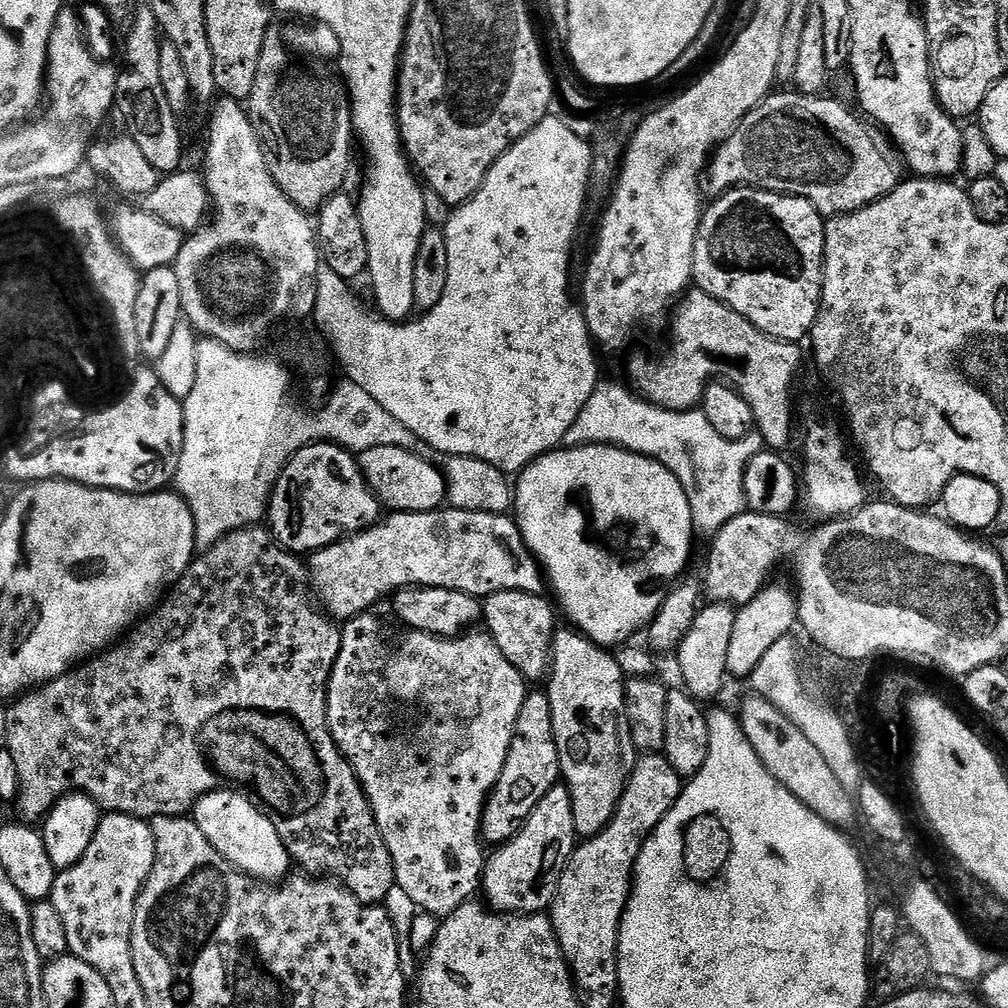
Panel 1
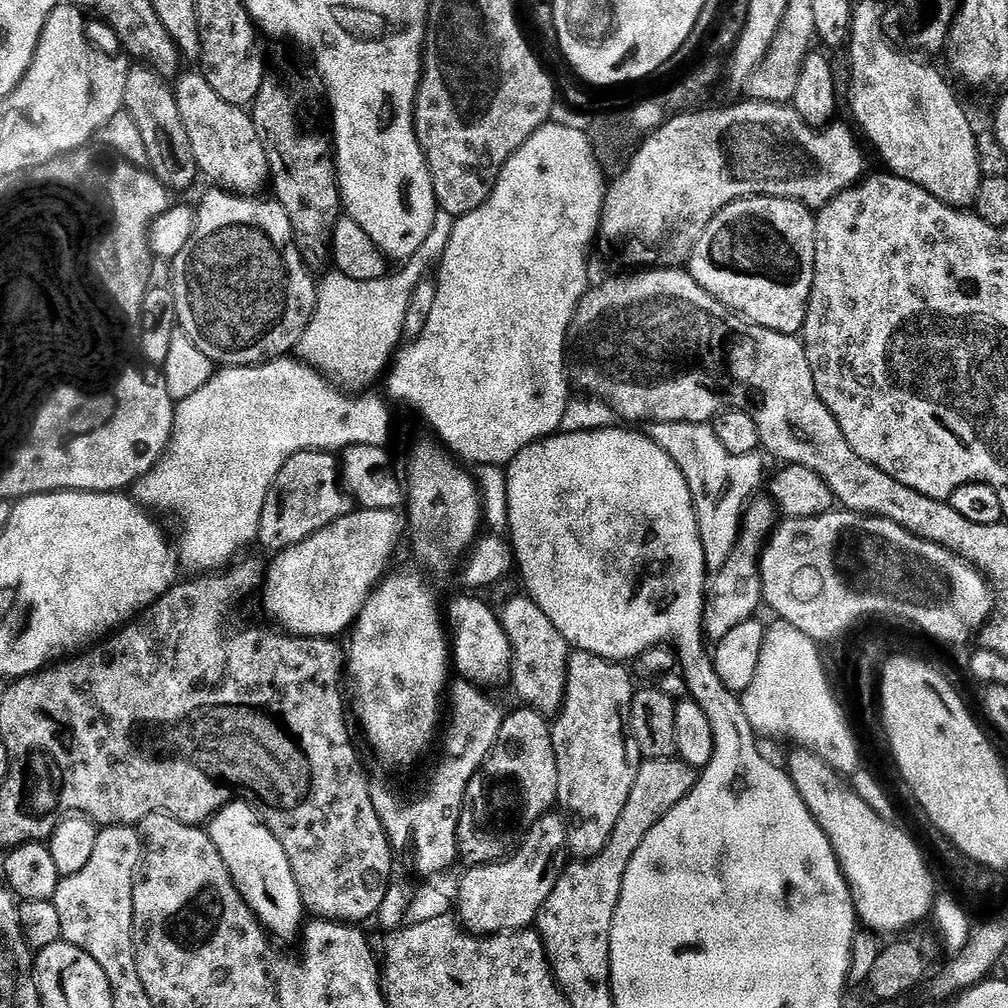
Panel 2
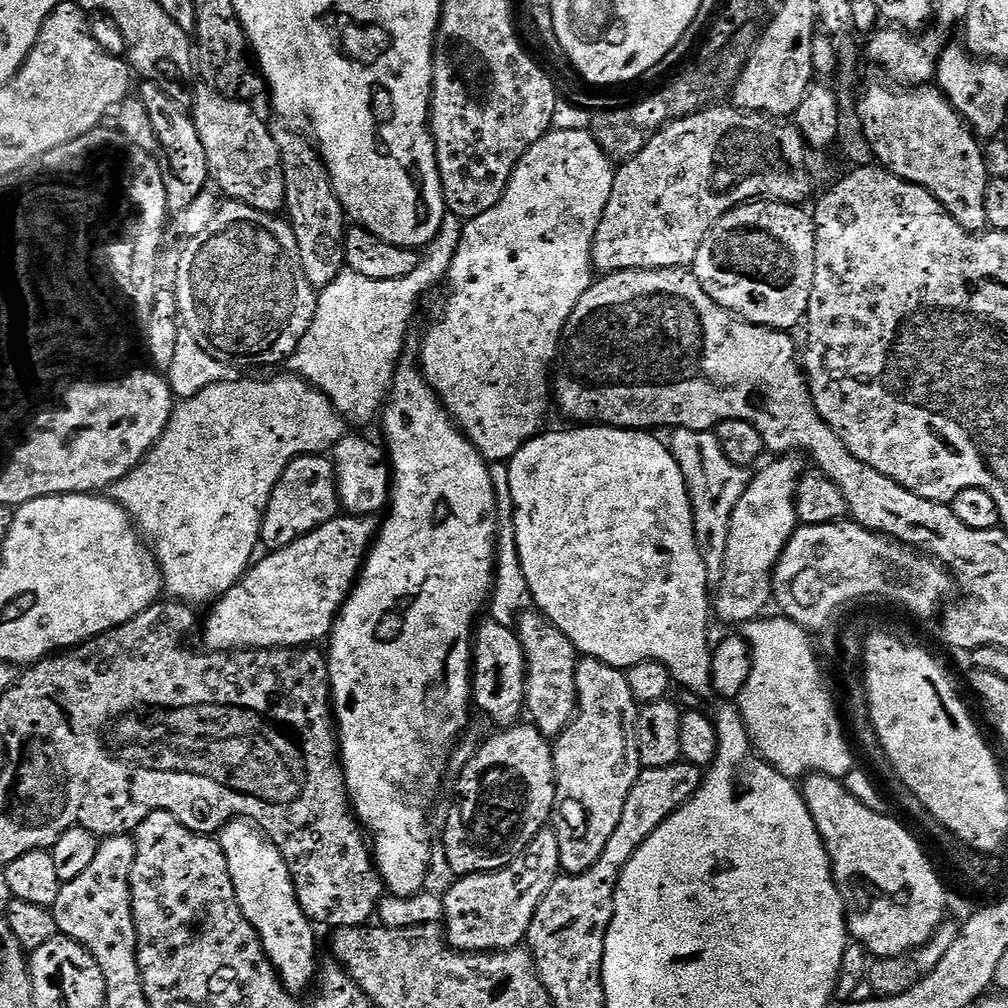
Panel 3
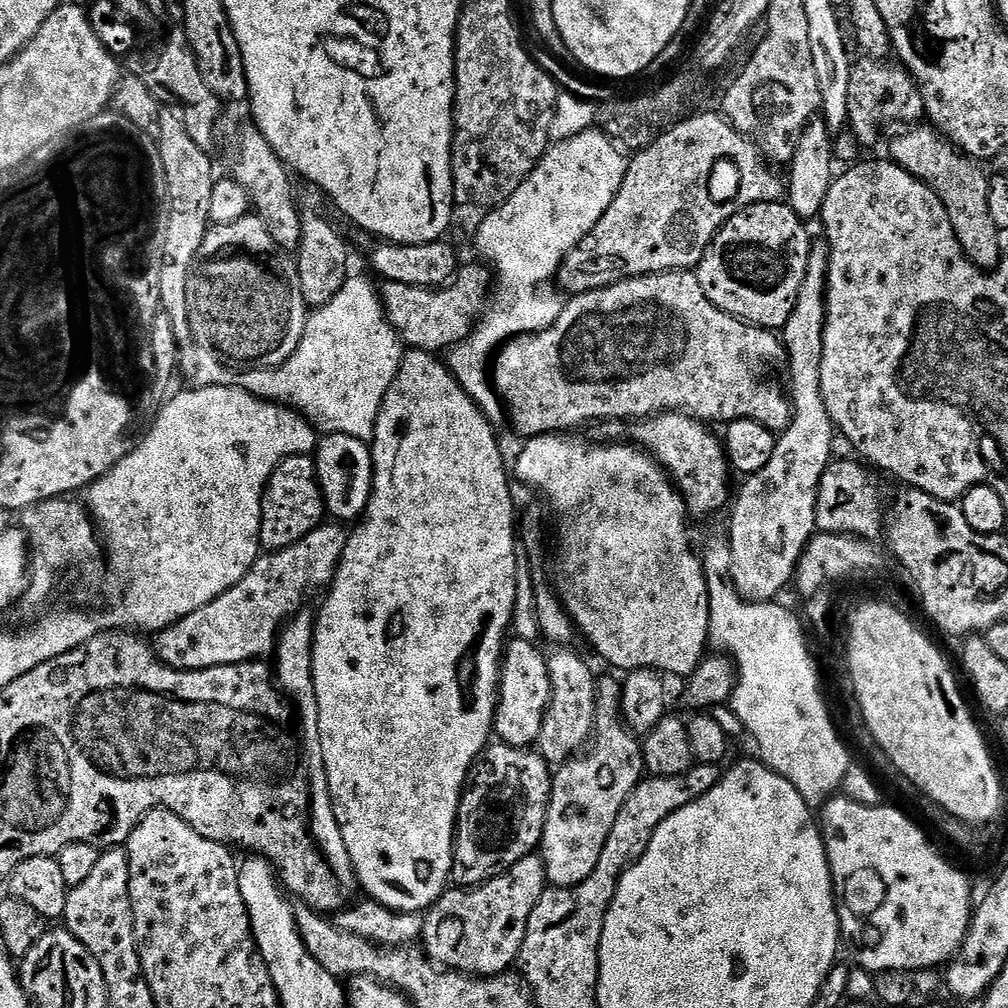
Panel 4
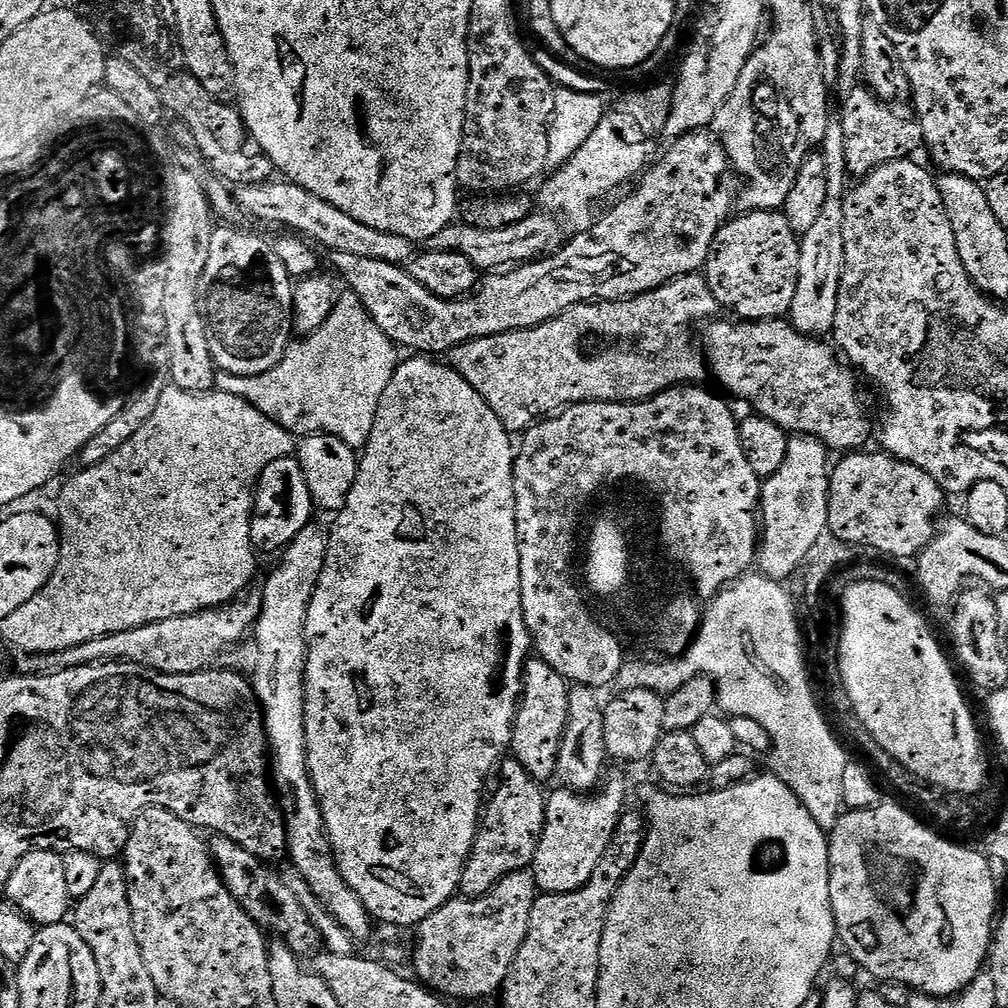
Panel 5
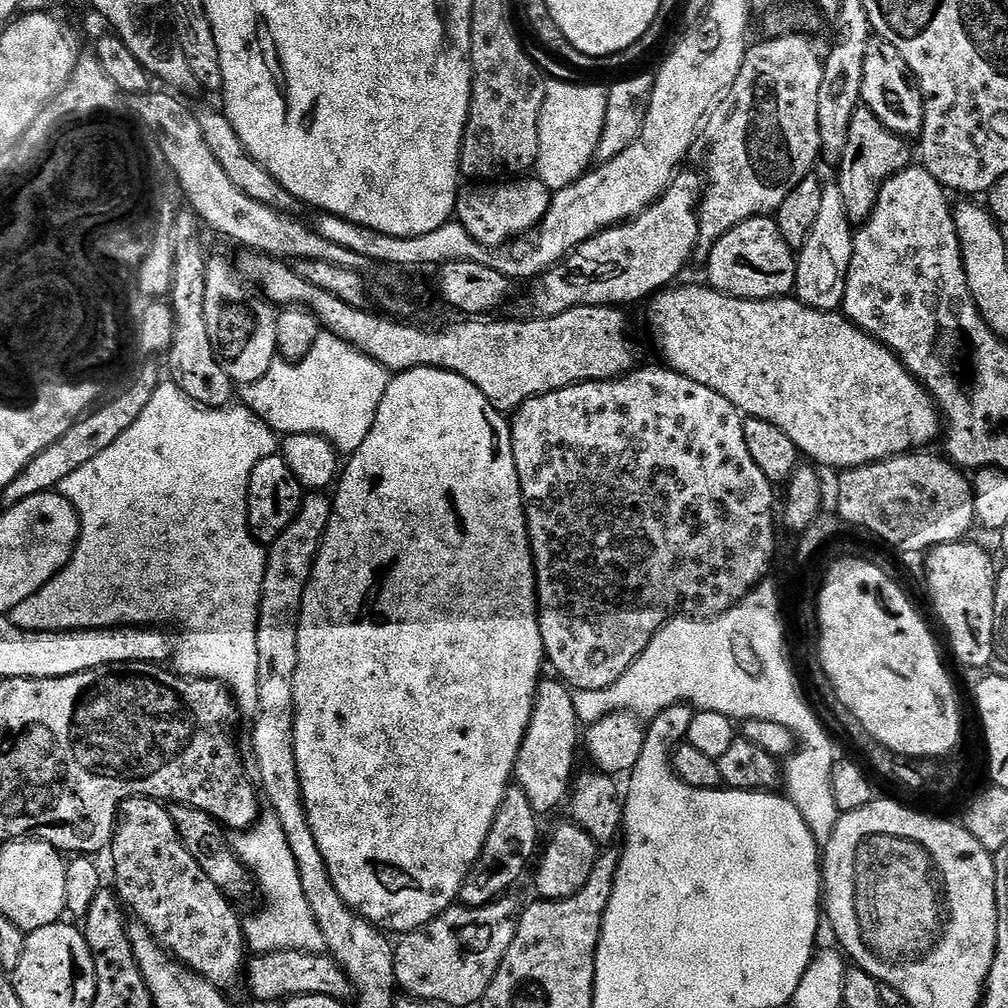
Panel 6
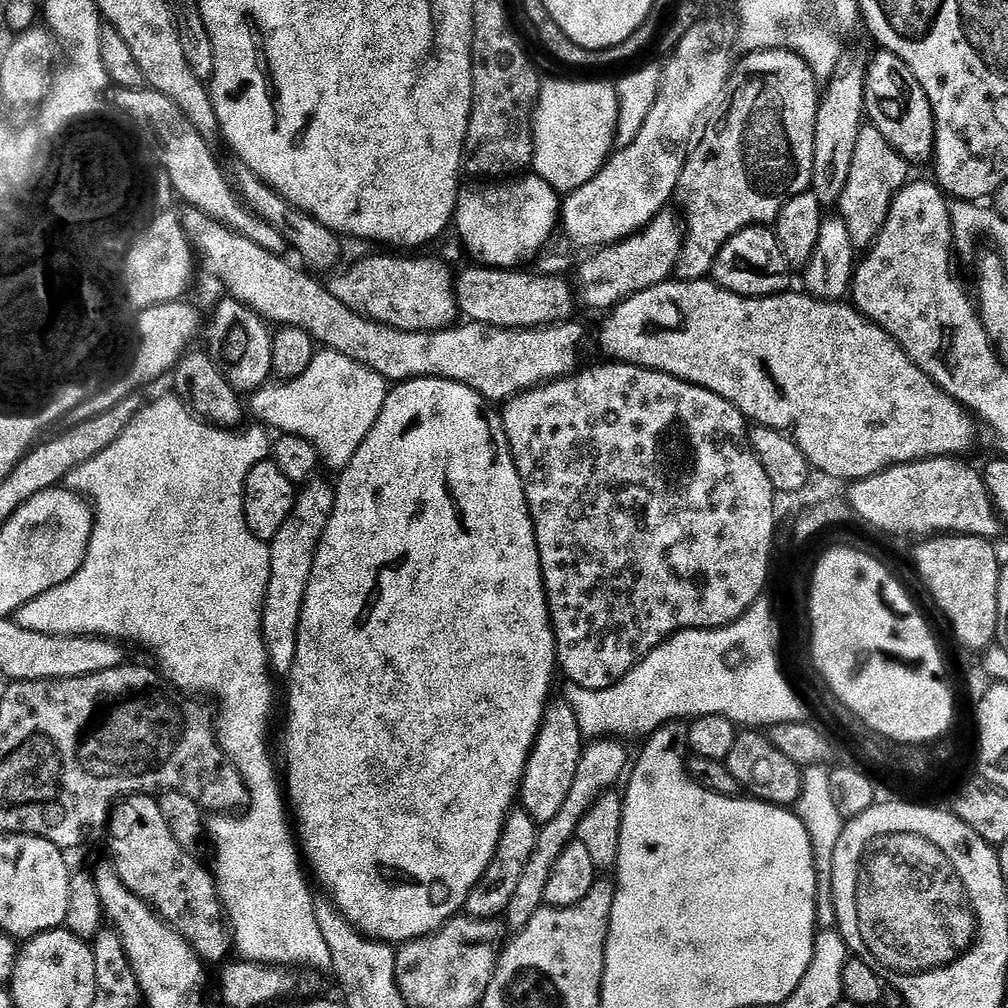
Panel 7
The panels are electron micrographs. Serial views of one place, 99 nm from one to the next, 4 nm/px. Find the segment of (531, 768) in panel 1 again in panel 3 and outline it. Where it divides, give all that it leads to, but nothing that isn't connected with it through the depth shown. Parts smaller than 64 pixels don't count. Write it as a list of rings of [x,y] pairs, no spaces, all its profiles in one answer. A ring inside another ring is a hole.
[[[531,722],[513,724],[493,733],[485,744],[477,747],[466,765],[467,771],[492,772],[489,796],[481,804],[464,800],[448,816],[444,860],[456,878],[497,872],[510,866],[536,835],[549,827],[554,815],[556,767],[549,737],[543,736]]]

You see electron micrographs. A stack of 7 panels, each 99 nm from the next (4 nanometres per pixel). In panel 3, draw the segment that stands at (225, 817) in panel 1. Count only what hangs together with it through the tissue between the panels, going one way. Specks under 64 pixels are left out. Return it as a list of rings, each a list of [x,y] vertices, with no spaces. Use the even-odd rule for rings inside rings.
[[[243,818],[234,819],[225,828],[221,828],[218,839],[222,854],[226,854],[226,866],[230,866],[230,882],[234,882],[238,906],[250,926],[254,926],[284,989],[293,994],[307,993],[304,991],[308,987],[311,989],[318,980],[317,929],[306,918],[298,902],[290,870],[282,854],[251,820]]]

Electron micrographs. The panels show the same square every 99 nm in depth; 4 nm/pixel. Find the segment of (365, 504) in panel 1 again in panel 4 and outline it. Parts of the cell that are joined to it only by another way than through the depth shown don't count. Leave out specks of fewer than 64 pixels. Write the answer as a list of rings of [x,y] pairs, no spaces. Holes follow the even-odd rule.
[[[311,455],[287,456],[270,474],[262,498],[260,547],[264,552],[277,552],[310,534],[325,523],[326,513],[320,484],[316,480],[316,462]]]

